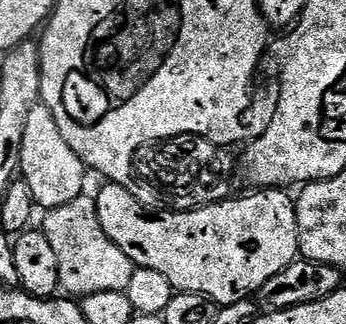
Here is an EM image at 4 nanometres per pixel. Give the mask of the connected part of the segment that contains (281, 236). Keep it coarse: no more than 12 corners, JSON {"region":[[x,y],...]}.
{"region":[[283,188],[143,214],[94,195],[109,236],[176,292],[246,302],[300,257]]}

